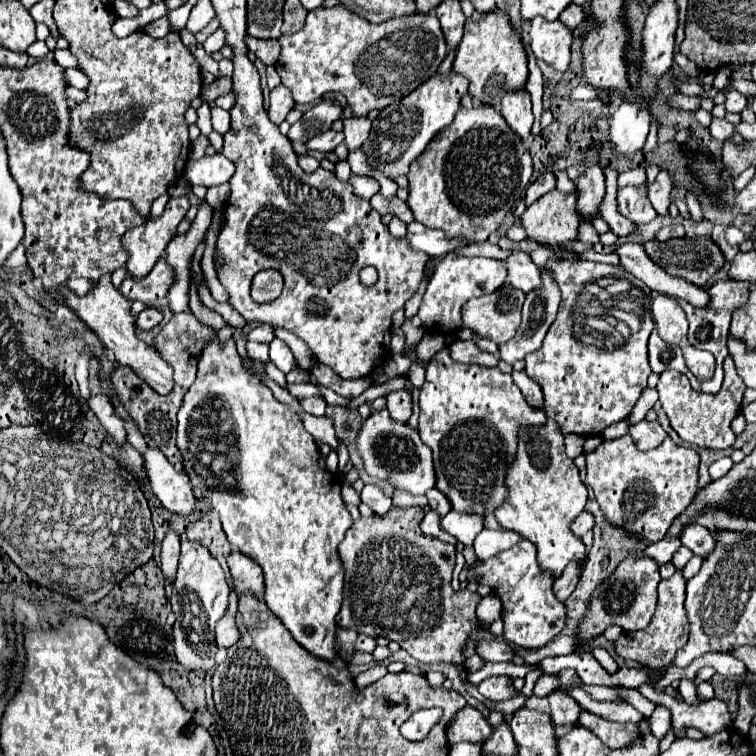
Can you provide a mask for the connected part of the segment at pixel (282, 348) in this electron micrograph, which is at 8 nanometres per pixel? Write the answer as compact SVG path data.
M275 338L275 340L269 344L269 348L271 348L271 362L273 362L277 368L285 368L285 372L291 372L293 364L295 364L295 368L299 368L299 366L297 366L297 360L293 362L293 354L291 354L289 346L287 346L283 340Z

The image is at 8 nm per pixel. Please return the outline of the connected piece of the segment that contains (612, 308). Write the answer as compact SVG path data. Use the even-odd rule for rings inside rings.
M561 258L545 262L545 270L553 276L561 290L561 308L549 328L549 336L545 336L545 344L537 352L525 356L525 372L541 386L545 398L543 410L547 418L559 424L563 434L597 436L605 430L605 426L623 420L633 410L641 392L647 388L647 378L651 374L647 360L647 338L653 330L651 290L621 266L611 264ZM605 278L629 280L635 290L605 290ZM619 312L639 314L641 328L637 332L613 332L613 316Z

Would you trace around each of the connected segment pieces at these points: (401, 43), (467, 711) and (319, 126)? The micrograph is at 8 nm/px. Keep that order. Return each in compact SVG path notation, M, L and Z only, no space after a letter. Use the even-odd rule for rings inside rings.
M345 6L335 8L315 8L307 14L305 28L291 34L281 36L281 54L275 64L277 74L281 76L283 86L287 86L299 106L317 102L327 92L339 92L351 104L355 116L367 116L371 110L383 110L395 100L405 98L417 86L421 86L429 76L433 76L447 56L445 36L441 32L439 20L433 14L413 14L413 16L397 16L389 18L381 24L373 24Z
M473 706L461 708L447 724L447 742L485 742L491 734L491 724Z
M325 98L313 108L309 108L299 122L295 122L289 130L289 140L309 140L317 132L331 130L335 120L343 120L343 108L337 98Z

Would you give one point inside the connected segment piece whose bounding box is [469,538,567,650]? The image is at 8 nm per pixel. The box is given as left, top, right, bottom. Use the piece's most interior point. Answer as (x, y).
(532, 615)

